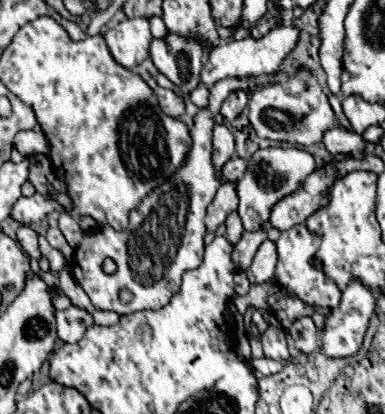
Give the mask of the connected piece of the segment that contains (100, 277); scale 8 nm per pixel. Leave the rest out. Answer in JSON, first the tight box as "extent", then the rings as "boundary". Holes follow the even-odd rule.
{"extent":[70,78,250,314],"boundary":[[[224,78],[224,82],[216,82],[216,86],[212,86],[208,108],[200,110],[198,116],[194,118],[194,126],[192,126],[194,144],[192,144],[192,150],[188,152],[188,162],[184,162],[184,166],[176,172],[176,178],[170,178],[168,182],[164,182],[162,186],[152,190],[152,194],[148,194],[140,202],[138,212],[142,216],[138,216],[138,212],[134,210],[130,214],[130,226],[126,232],[116,232],[110,226],[100,226],[96,230],[86,232],[82,244],[74,252],[74,260],[70,266],[72,266],[74,280],[84,288],[84,292],[88,294],[88,298],[96,310],[112,310],[118,314],[130,314],[130,312],[138,312],[138,310],[158,310],[160,306],[164,306],[168,302],[168,298],[172,298],[176,294],[176,290],[180,290],[180,278],[182,278],[184,270],[192,270],[196,266],[200,266],[202,256],[204,256],[206,206],[212,202],[212,198],[216,196],[216,190],[220,186],[220,180],[216,178],[216,172],[212,166],[214,116],[220,112],[220,104],[232,90],[248,90],[248,88],[250,88],[248,80],[240,80],[240,78]],[[106,258],[112,258],[116,262],[114,274],[106,274],[102,270],[102,262]],[[120,290],[128,290],[134,298],[126,304],[120,302],[120,298],[118,298]]]}

